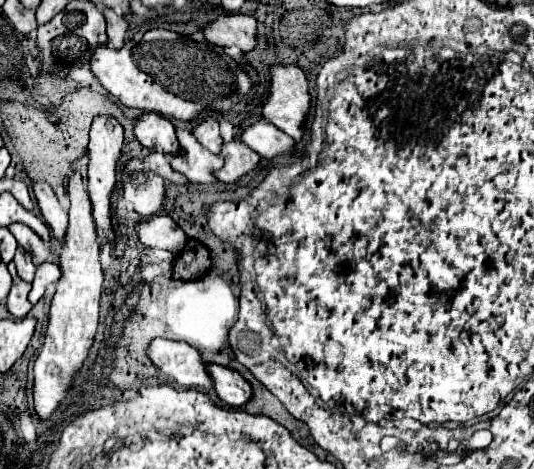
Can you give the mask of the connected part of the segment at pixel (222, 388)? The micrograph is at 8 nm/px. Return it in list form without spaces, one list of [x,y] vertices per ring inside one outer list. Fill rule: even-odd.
[[[205,363],[207,375],[211,377],[213,389],[217,391],[219,399],[231,407],[239,407],[251,399],[251,385],[233,369]]]

